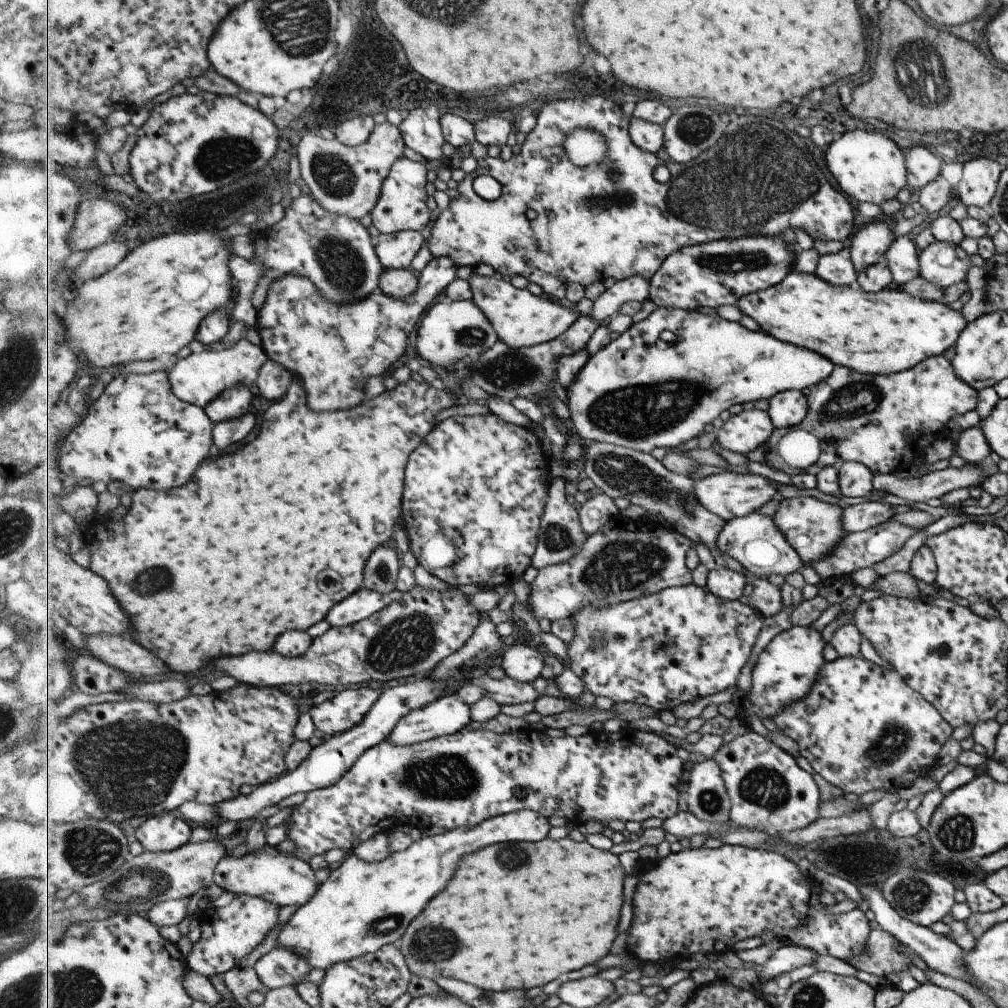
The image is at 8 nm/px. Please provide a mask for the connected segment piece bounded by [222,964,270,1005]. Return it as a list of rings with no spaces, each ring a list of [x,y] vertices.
[[[242,964],[222,974],[225,985],[233,994],[234,999],[240,1004],[245,1004],[245,998],[250,992],[263,992],[270,990],[261,982],[255,967],[250,968]]]

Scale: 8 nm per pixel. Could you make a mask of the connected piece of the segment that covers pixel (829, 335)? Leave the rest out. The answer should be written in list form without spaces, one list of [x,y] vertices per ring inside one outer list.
[[[791,272],[777,286],[743,296],[734,306],[743,317],[757,320],[765,334],[816,352],[832,361],[834,366],[870,375],[895,374],[915,366],[929,356],[942,355],[957,340],[967,324],[958,311],[939,302],[915,298],[894,286],[869,293],[855,284],[842,287],[830,285],[813,273],[805,272]]]

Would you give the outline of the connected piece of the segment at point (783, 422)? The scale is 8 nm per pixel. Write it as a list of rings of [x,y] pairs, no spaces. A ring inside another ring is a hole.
[[[801,390],[780,392],[769,401],[767,411],[777,428],[796,428],[808,414],[808,400]]]

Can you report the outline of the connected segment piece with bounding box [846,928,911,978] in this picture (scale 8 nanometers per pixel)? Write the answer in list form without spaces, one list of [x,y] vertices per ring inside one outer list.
[[[883,929],[870,930],[865,948],[859,956],[846,960],[857,971],[865,971],[873,976],[886,978],[893,972],[907,970],[911,961],[907,954],[899,952],[895,946],[899,944],[891,934]]]

